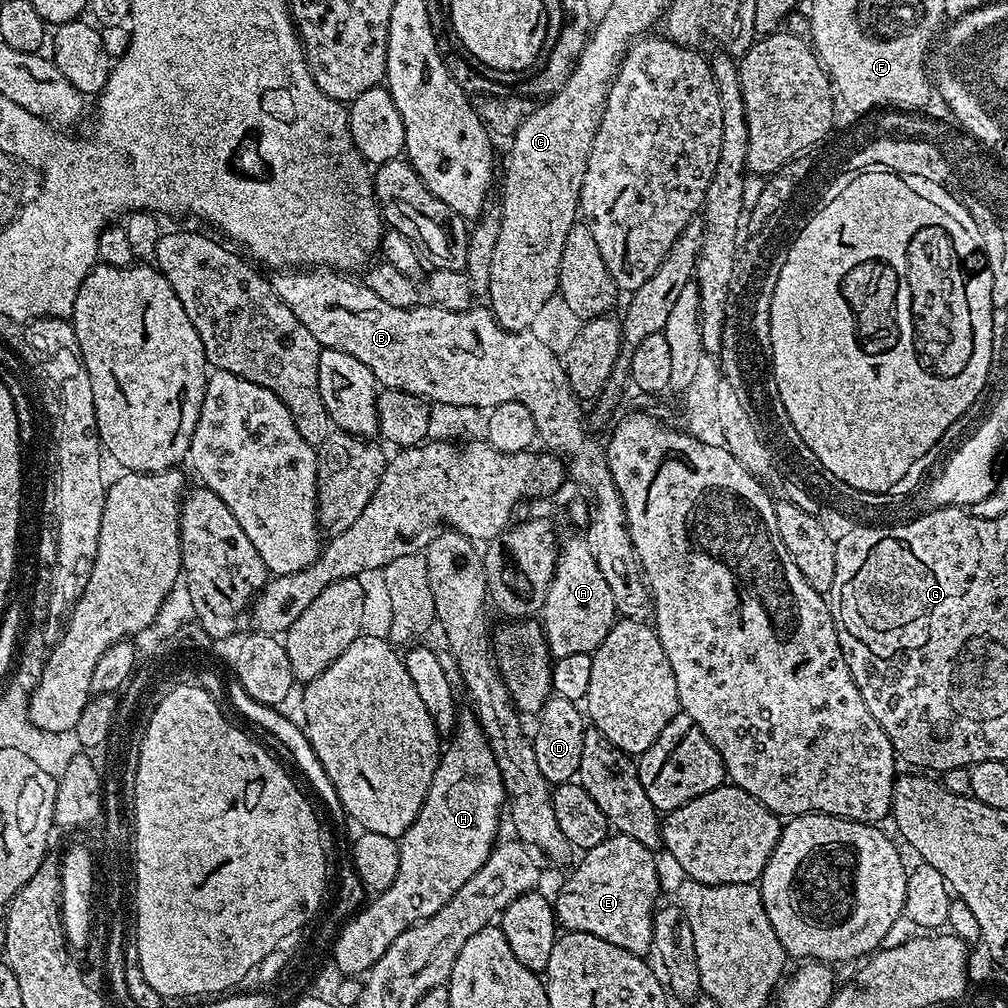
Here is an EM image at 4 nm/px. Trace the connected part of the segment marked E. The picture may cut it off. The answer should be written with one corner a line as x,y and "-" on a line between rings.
612,834
598,846
587,849
583,856
584,861
569,874
560,893
554,896
557,925
570,932
594,934
606,942
614,942
614,946
622,946
622,950
633,952
635,956
644,956
652,947
653,913
658,908
656,895
660,892
660,876
656,873
653,849
642,846
642,842
629,836

